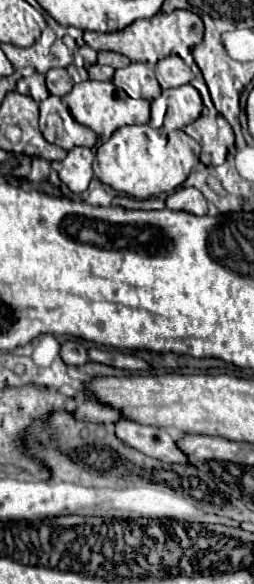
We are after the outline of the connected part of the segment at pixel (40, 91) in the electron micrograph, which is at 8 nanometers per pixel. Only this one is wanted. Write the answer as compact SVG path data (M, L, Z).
M26 67L20 70L21 78L18 80L16 90L25 95L31 95L37 103L49 97L45 77L38 73L32 67Z

